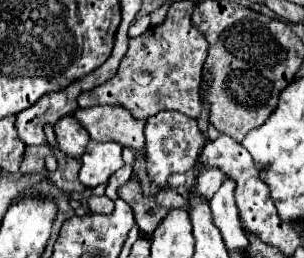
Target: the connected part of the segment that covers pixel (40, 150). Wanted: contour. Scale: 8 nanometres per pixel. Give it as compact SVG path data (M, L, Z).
M47 144L43 146L27 146L25 148L25 158L21 162L21 174L27 172L39 172L45 168L45 156L51 152L51 148Z

